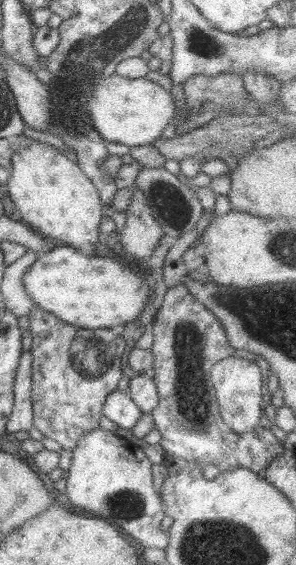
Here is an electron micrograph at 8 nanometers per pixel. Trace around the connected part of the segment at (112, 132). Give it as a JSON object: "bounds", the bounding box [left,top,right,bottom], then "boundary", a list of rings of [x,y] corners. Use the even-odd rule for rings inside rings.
{"bounds":[87,73,174,147],"boundary":[[[113,73],[94,85],[92,95],[87,99],[87,112],[96,133],[106,142],[138,147],[160,139],[162,129],[174,117],[171,92],[146,78],[126,79]]]}

